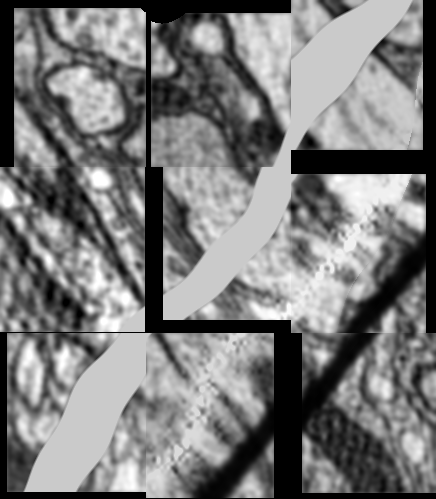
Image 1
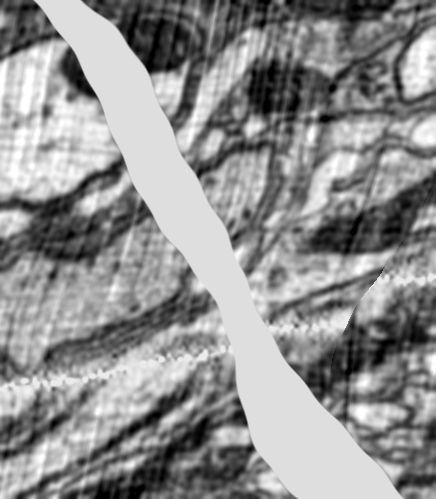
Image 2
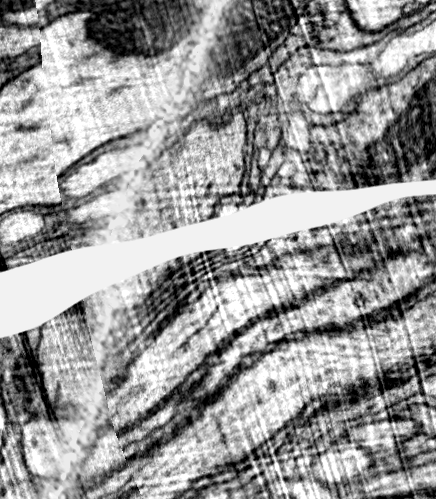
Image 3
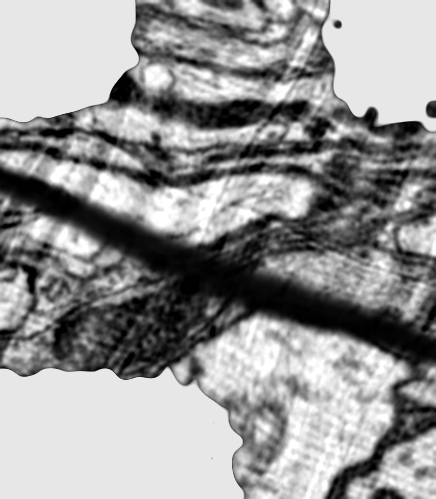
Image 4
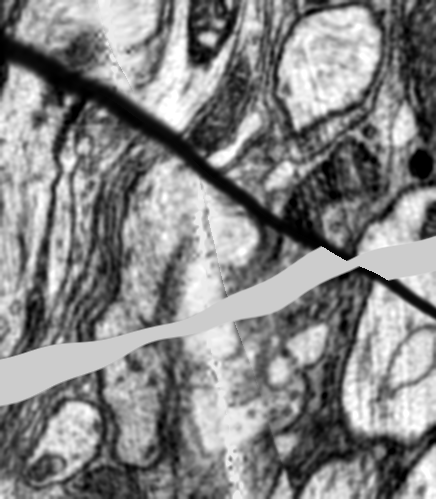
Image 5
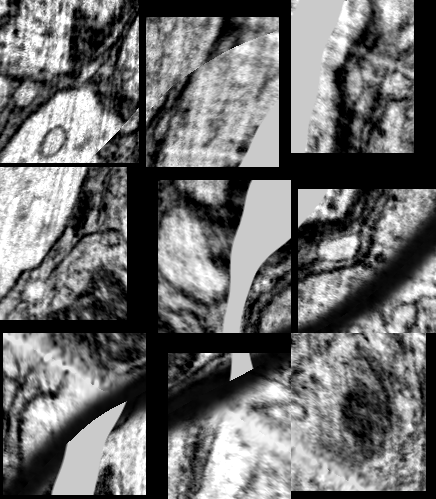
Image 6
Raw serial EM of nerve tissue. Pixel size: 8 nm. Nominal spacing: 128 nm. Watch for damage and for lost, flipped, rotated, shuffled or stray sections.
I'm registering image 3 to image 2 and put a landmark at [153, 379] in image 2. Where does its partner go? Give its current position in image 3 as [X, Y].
[176, 342]

